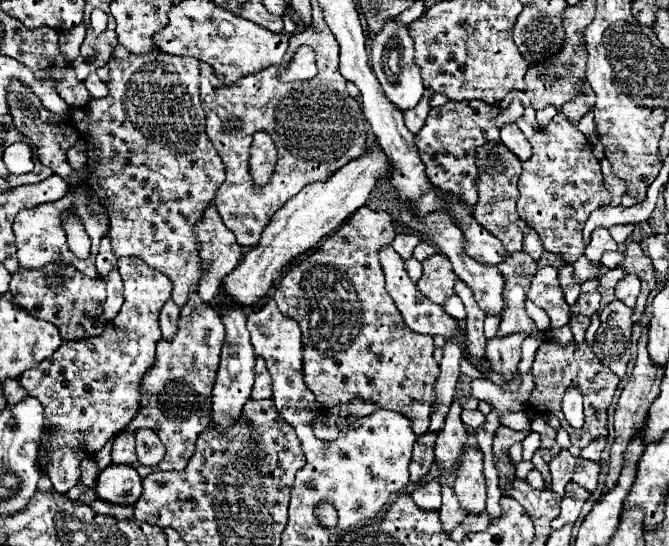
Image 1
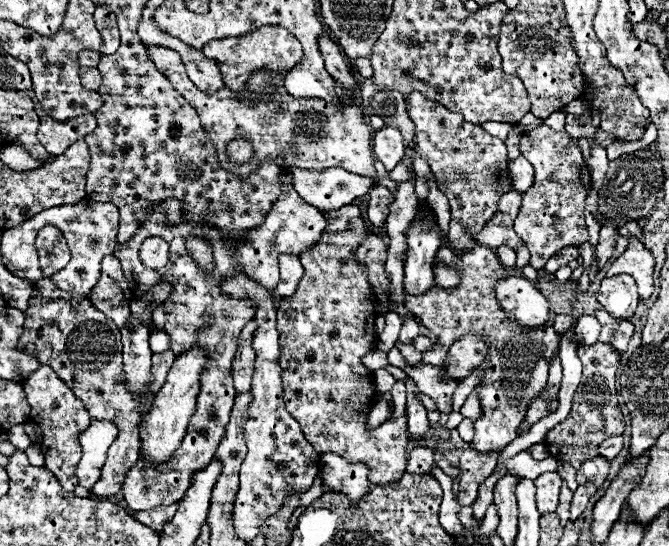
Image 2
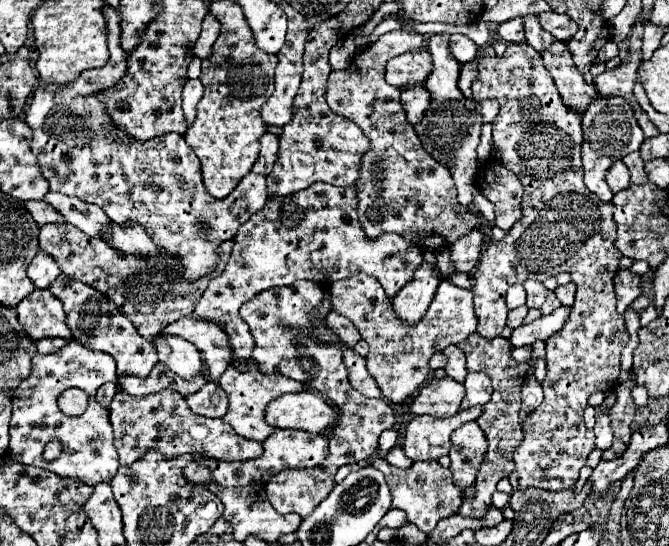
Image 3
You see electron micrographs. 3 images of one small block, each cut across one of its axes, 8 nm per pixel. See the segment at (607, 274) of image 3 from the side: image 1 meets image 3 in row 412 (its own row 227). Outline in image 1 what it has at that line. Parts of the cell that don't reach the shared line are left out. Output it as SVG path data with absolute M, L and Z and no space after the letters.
M562 114L554 116L554 120L546 128L536 132L528 140L532 144L532 158L522 162L522 174L520 174L518 182L520 195L518 204L516 204L518 214L530 228L534 228L538 232L546 252L556 252L568 264L572 264L584 254L582 228L584 228L586 218L590 216L592 210L596 210L600 206L608 206L612 202L612 196L604 188L600 164L592 156L592 150L590 150L590 144L586 140L586 136L576 126L572 126Z

